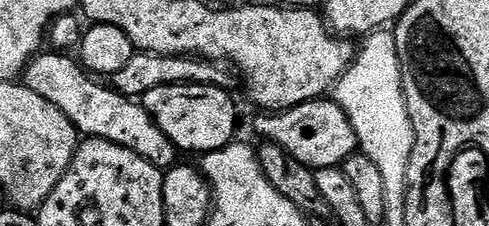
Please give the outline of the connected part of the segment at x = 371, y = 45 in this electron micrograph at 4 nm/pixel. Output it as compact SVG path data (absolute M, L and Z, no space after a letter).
M381 29L373 31L361 43L364 44L359 44L356 58L336 83L334 101L350 117L359 150L378 165L382 182L394 189L395 202L402 205L408 192L410 153L414 153L416 138L404 100L396 36L391 30Z

